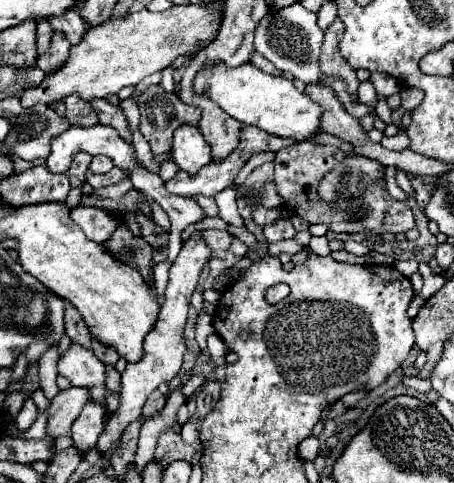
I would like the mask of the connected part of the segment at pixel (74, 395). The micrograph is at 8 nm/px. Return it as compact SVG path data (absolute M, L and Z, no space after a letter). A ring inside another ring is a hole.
M70 386L66 390L60 390L48 408L48 434L58 438L66 432L70 432L72 422L84 408L84 404L90 400L90 390L86 386Z

